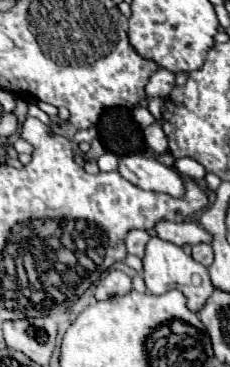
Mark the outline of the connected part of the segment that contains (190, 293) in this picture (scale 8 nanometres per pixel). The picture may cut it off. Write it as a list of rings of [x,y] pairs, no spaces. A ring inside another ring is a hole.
[[[153,236],[147,242],[143,264],[145,264],[143,276],[145,276],[147,290],[151,294],[159,296],[159,294],[165,294],[165,292],[177,288],[185,294],[191,312],[199,312],[205,306],[205,300],[209,300],[209,296],[213,294],[213,286],[211,286],[211,280],[209,280],[209,270],[203,264],[195,262],[191,256],[187,256],[179,246],[175,246],[171,242],[165,242],[165,240]]]

